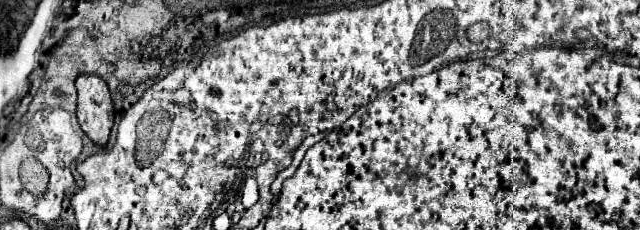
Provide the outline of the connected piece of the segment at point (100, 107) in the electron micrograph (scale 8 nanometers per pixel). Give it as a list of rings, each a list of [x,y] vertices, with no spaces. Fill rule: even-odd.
[[[82,73],[76,79],[78,89],[78,123],[82,131],[100,147],[106,147],[114,123],[114,105],[108,85],[102,77]]]

